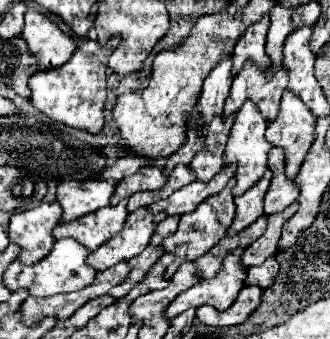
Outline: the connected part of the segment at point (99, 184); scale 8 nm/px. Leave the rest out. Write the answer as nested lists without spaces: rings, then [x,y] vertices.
[[[62,181],[56,197],[64,209],[60,221],[70,223],[82,215],[108,207],[114,189],[116,183],[112,181]]]

